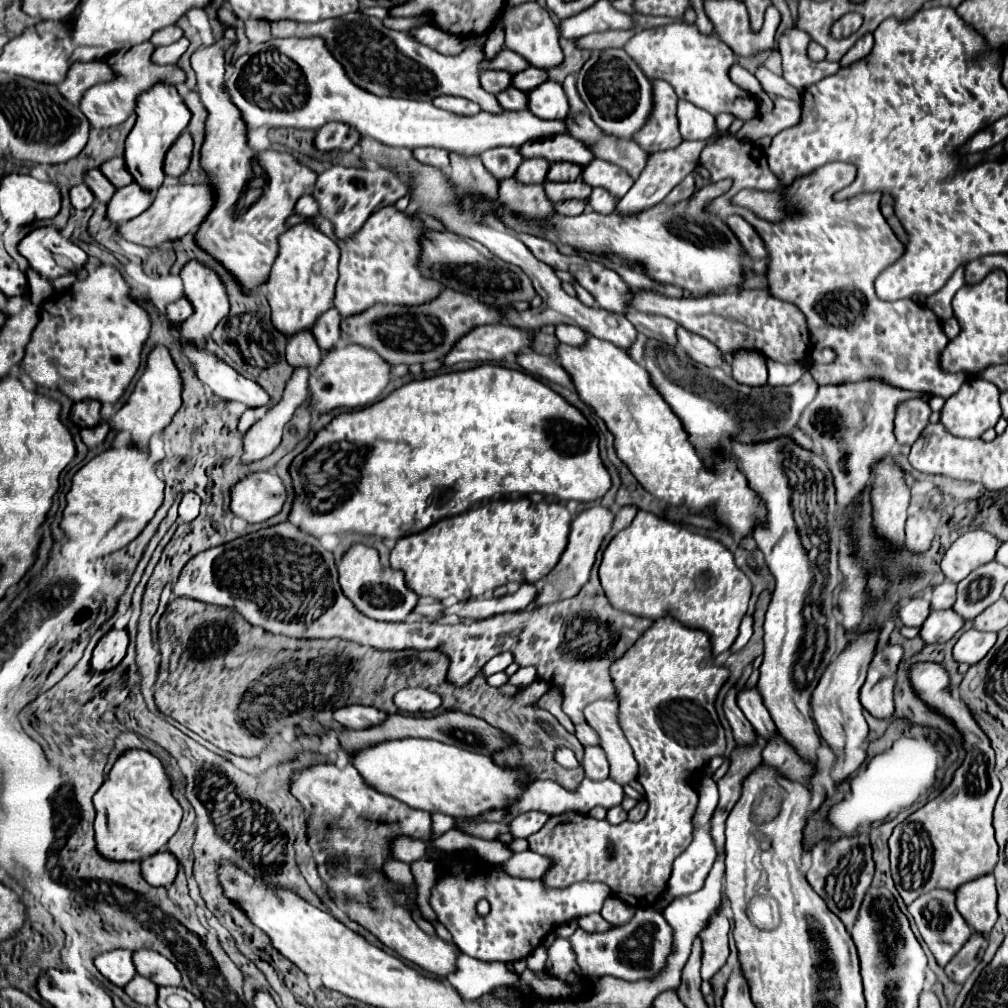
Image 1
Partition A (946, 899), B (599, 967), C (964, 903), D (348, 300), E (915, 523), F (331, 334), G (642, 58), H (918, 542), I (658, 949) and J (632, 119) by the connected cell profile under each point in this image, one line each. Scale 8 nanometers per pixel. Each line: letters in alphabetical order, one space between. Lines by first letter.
A
B I
C
D
E H
F
G
J

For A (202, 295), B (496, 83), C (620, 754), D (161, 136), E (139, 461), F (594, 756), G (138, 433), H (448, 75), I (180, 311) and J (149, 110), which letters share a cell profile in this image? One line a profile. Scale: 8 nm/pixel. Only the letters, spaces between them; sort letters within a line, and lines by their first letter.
A
B
C
D J
E
F
G
H
I

